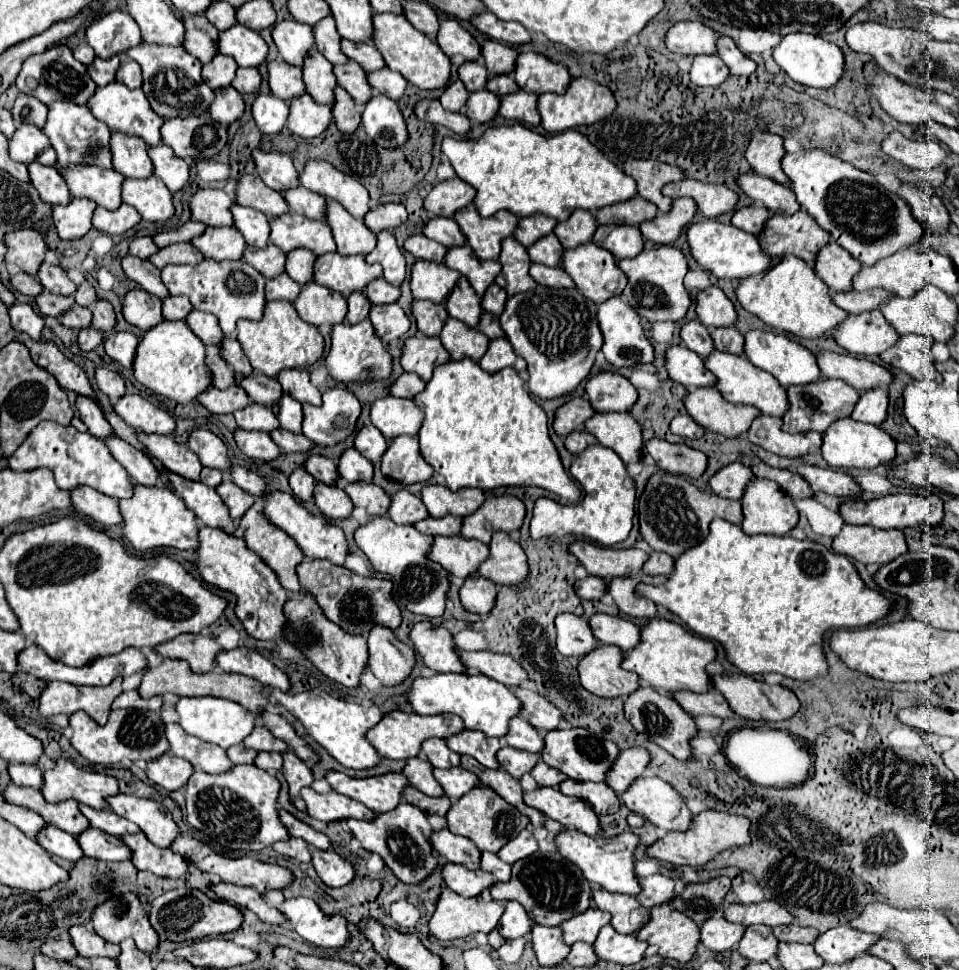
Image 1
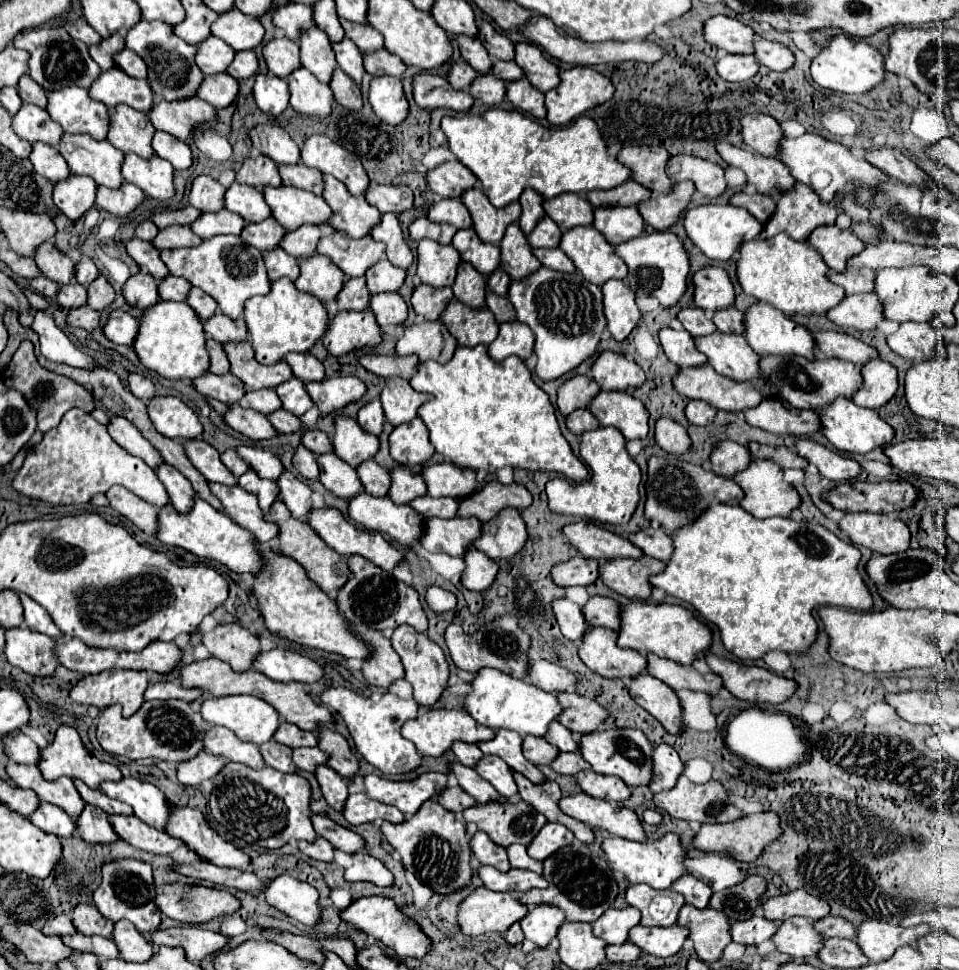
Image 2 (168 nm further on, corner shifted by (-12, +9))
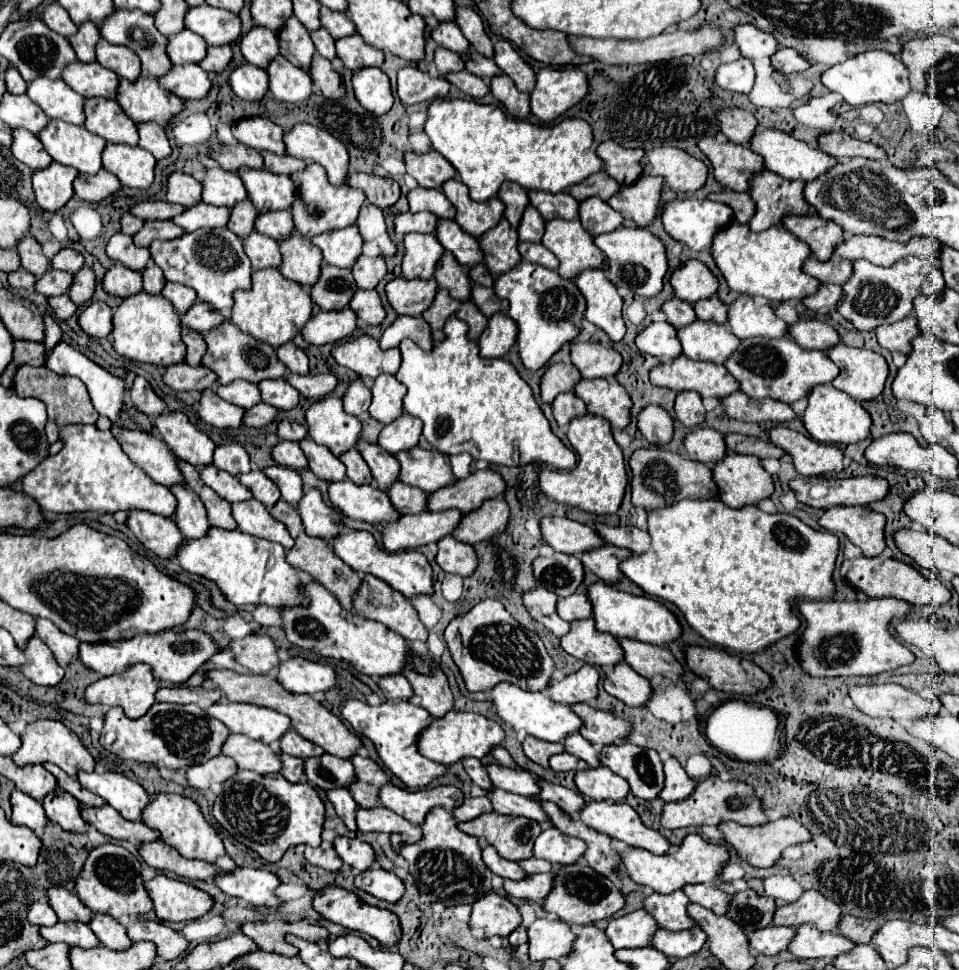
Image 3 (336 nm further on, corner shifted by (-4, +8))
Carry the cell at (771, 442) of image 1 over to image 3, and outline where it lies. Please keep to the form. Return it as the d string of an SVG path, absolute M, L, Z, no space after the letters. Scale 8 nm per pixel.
M733 392L723 400L727 416L749 422L787 422L795 418L795 412L789 404L773 398L749 398L743 392Z

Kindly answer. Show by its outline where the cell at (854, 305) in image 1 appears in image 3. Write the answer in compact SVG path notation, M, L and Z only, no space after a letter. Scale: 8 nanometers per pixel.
M807 258L803 264L803 270L811 276L815 276L819 282L831 282L831 284L843 284L853 274L853 262L843 258L829 258L827 262L819 262L817 258Z

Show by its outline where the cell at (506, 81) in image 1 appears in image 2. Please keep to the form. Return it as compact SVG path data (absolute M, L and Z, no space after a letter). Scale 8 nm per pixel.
M495 61L493 73L495 73L497 79L503 79L505 83L511 83L511 81L517 81L517 79L523 77L523 71L513 61Z

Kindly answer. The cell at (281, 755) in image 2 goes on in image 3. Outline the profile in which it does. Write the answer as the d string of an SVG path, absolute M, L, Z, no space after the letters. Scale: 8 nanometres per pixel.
M281 752L281 760L283 760L283 770L281 774L285 778L289 778L291 782L303 782L305 780L305 772L303 772L303 760L301 758L295 758L295 756L289 756L289 754L283 754Z

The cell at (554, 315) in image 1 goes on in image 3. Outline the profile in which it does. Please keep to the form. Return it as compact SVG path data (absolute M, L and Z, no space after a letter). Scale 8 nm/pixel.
M521 260L517 266L495 278L493 290L497 296L509 300L509 316L519 328L517 346L525 368L541 368L565 342L573 342L577 338L585 312L585 300L571 280L565 280L557 272L539 264Z

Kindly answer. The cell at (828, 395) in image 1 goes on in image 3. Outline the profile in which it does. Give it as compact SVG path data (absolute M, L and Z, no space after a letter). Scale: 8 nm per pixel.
M787 334L783 338L745 338L737 350L725 360L725 368L735 376L741 386L741 392L753 398L775 398L781 402L795 402L805 398L809 390L817 384L833 382L839 368L829 360L823 350L805 350Z

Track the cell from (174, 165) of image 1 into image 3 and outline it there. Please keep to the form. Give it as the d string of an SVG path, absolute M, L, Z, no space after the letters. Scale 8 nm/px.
M139 122L137 132L139 132L139 146L149 150L157 160L167 158L171 154L167 134L159 124L155 124L155 122Z

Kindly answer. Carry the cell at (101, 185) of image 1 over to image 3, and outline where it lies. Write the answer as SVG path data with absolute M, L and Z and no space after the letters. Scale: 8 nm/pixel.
M49 120L37 134L49 156L65 166L77 168L81 174L93 174L101 168L101 152L105 140L85 126L65 124L63 120Z

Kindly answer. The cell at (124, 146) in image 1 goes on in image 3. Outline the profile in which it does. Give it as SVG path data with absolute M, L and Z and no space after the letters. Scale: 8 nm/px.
M87 98L85 100L85 128L99 134L113 144L137 146L135 122L125 116L121 106L109 98Z

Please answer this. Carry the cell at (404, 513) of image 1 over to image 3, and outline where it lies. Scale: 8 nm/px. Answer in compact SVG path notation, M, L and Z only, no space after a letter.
M363 438L357 440L357 450L361 452L361 456L365 458L365 462L371 468L373 478L377 480L377 486L381 490L387 488L387 484L397 482L397 470L399 464L395 460L395 456L391 456L387 450L383 450L379 444L371 444Z

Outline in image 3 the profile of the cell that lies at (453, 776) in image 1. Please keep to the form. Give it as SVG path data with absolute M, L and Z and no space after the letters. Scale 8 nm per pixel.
M489 764L487 772L493 780L495 788L513 792L513 794L521 794L521 796L539 796L541 786L535 774L529 774L525 770L515 770L515 768L507 768L501 764Z

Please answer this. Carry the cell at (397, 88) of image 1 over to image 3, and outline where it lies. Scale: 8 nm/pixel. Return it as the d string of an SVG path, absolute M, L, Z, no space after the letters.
M353 34L353 36L345 36L339 38L335 42L337 46L337 58L343 62L345 68L349 70L357 70L357 68L367 68L367 66L375 66L381 68L383 66L383 52L365 44L361 40L361 36Z

